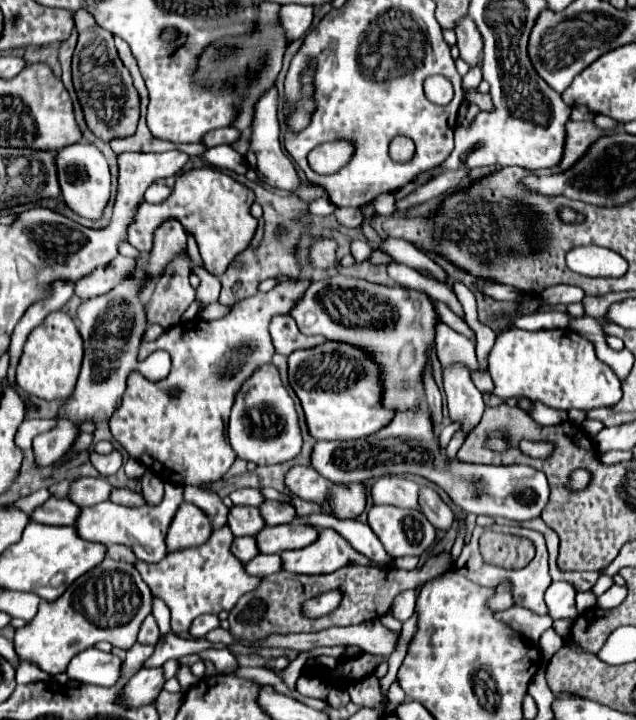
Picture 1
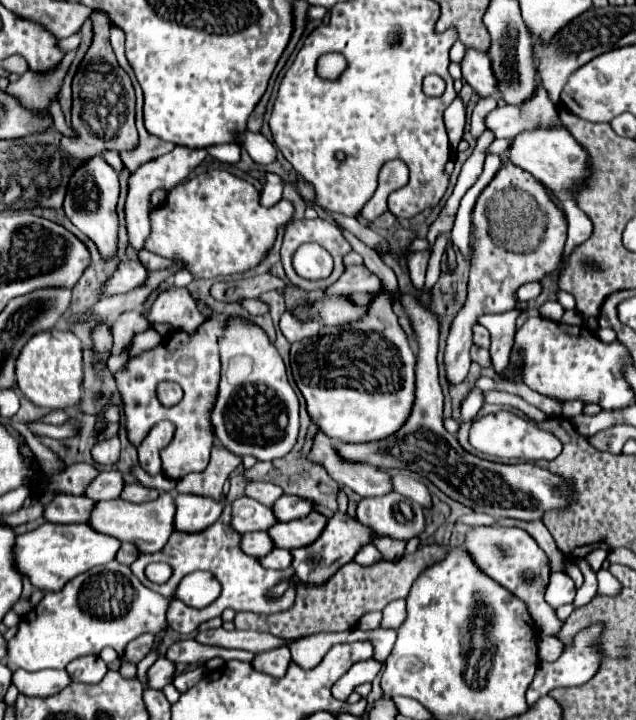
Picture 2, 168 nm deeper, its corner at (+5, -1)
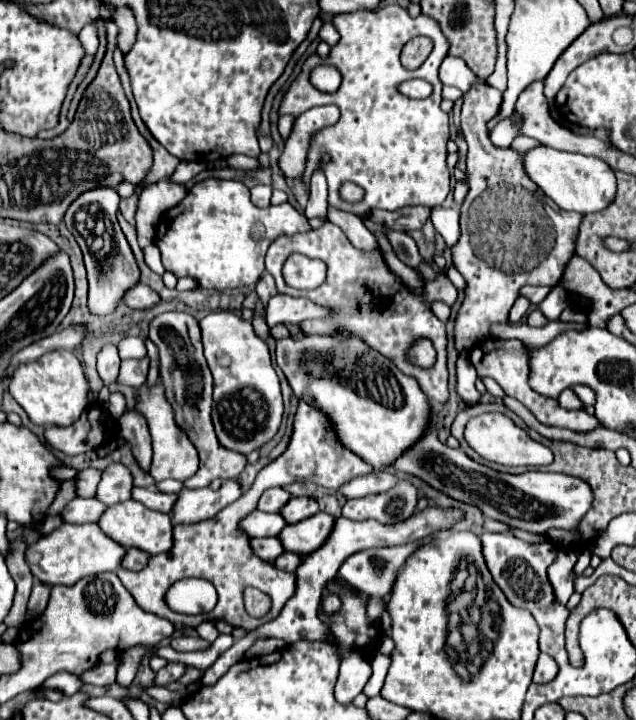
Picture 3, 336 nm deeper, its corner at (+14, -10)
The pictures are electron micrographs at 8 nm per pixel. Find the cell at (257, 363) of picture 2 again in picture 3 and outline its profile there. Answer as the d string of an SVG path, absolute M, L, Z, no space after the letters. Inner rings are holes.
M214 311L200 321L204 357L214 377L212 423L220 445L242 455L262 451L280 429L284 403L278 375L270 363L266 343L254 333L252 323L230 311Z

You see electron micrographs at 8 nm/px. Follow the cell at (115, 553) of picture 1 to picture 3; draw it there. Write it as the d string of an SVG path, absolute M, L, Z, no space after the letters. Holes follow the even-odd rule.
M128 549L124 555L124 561L122 561L122 567L128 571L140 571L140 569L144 569L146 561L148 561L148 553L144 553L140 549Z

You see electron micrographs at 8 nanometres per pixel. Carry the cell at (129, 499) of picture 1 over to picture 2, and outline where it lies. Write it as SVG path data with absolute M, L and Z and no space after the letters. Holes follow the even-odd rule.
M135 482L135 484L127 484L121 498L123 500L131 500L131 502L149 502L155 500L159 496L159 490L155 488L145 488L143 484Z

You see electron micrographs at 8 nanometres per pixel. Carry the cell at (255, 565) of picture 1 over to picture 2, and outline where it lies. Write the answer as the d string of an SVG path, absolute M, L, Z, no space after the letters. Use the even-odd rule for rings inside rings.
M273 548L273 552L269 552L269 556L261 558L261 564L265 568L273 568L273 570L281 570L281 568L287 568L291 566L291 552L289 550L283 550L283 548Z

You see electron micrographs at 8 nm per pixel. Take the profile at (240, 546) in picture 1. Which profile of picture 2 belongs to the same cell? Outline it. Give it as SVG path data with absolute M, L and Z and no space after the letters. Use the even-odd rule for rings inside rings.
M247 532L243 534L241 538L241 548L243 552L251 554L251 556L257 556L257 558L263 558L267 556L275 546L273 546L273 540L267 532Z

